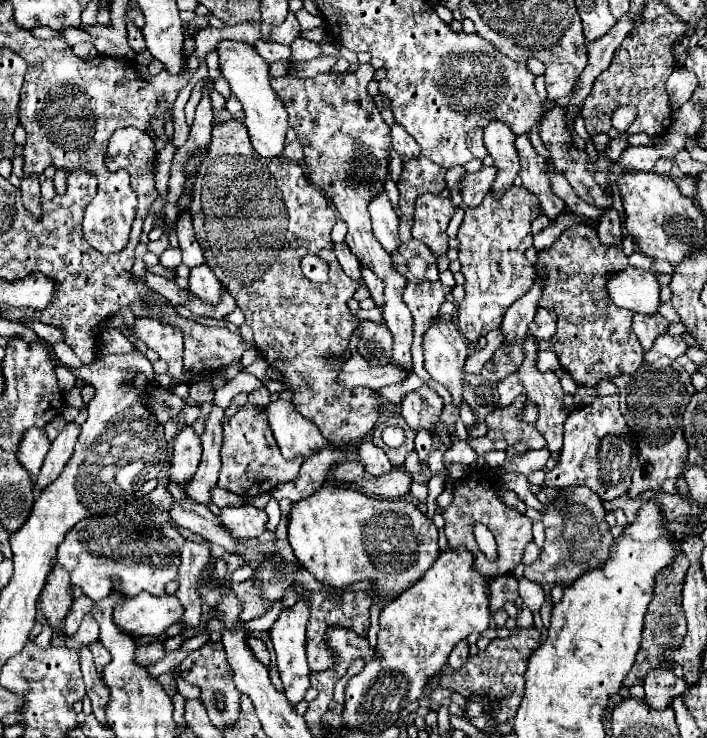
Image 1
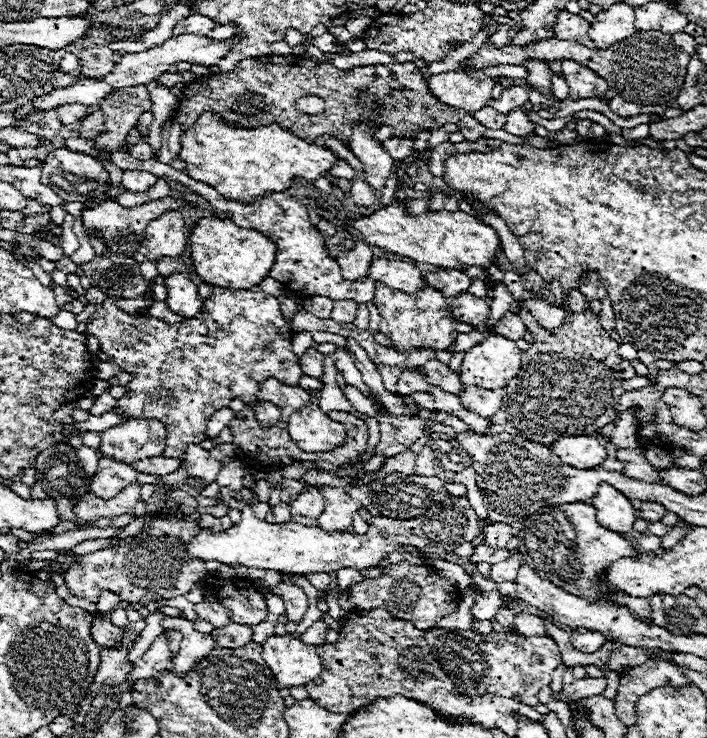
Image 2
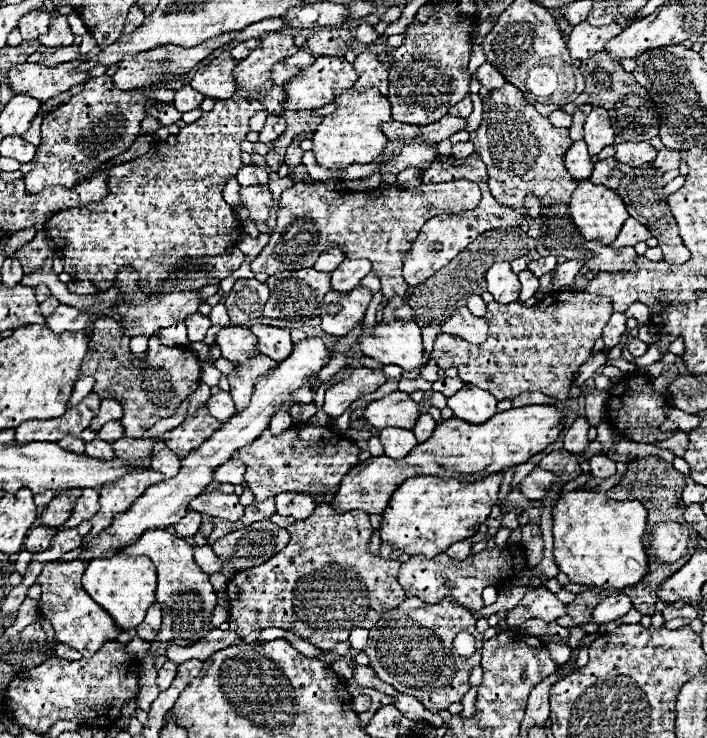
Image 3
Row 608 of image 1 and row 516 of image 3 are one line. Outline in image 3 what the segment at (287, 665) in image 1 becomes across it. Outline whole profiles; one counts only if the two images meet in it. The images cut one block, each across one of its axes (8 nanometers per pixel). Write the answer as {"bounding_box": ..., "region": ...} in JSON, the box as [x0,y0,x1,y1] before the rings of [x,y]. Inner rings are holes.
{"bounding_box":[274,494,316,520],"region":[[[280,494],[274,500],[276,500],[276,512],[280,516],[292,516],[296,520],[308,518],[316,508],[312,496],[304,494]]]}

